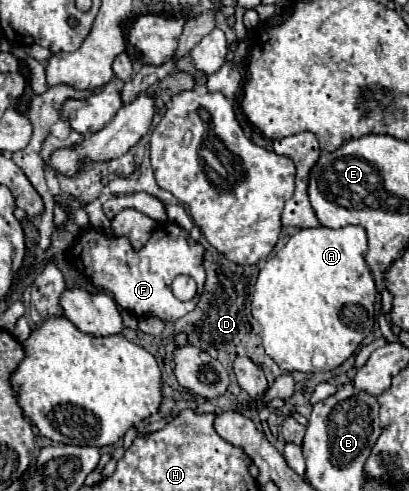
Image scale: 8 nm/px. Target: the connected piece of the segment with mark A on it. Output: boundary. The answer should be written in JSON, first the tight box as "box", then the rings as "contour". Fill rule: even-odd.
{"box":[253,225,375,373],"contour":[[[345,225],[341,229],[317,227],[299,229],[287,245],[265,261],[259,271],[253,293],[253,317],[263,327],[265,353],[283,371],[321,373],[339,367],[347,361],[361,341],[369,335],[375,321],[375,279],[365,263],[367,237],[359,225]]]}

